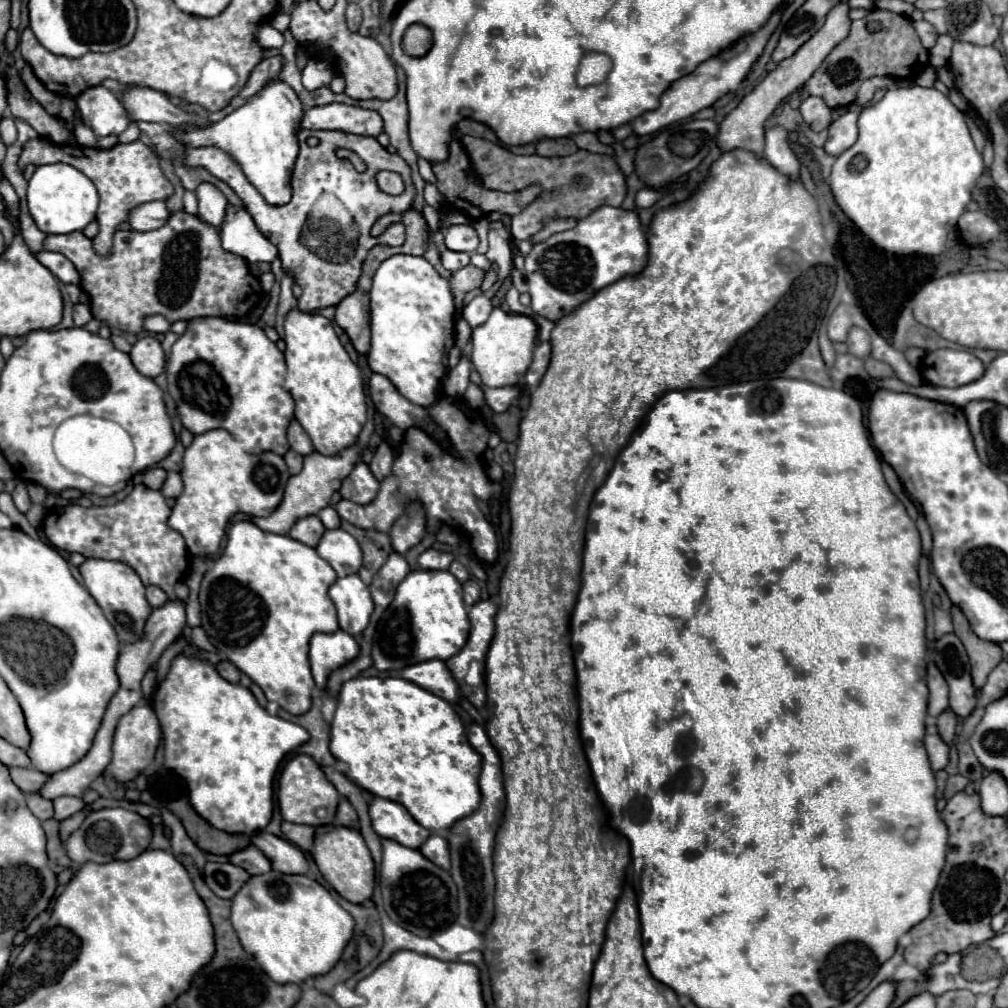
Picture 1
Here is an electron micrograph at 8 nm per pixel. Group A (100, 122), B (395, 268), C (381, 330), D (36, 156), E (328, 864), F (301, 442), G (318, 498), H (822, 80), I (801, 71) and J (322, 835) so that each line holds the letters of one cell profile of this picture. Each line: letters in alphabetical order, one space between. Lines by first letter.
A
B C
D
E J
F
G
H
I

